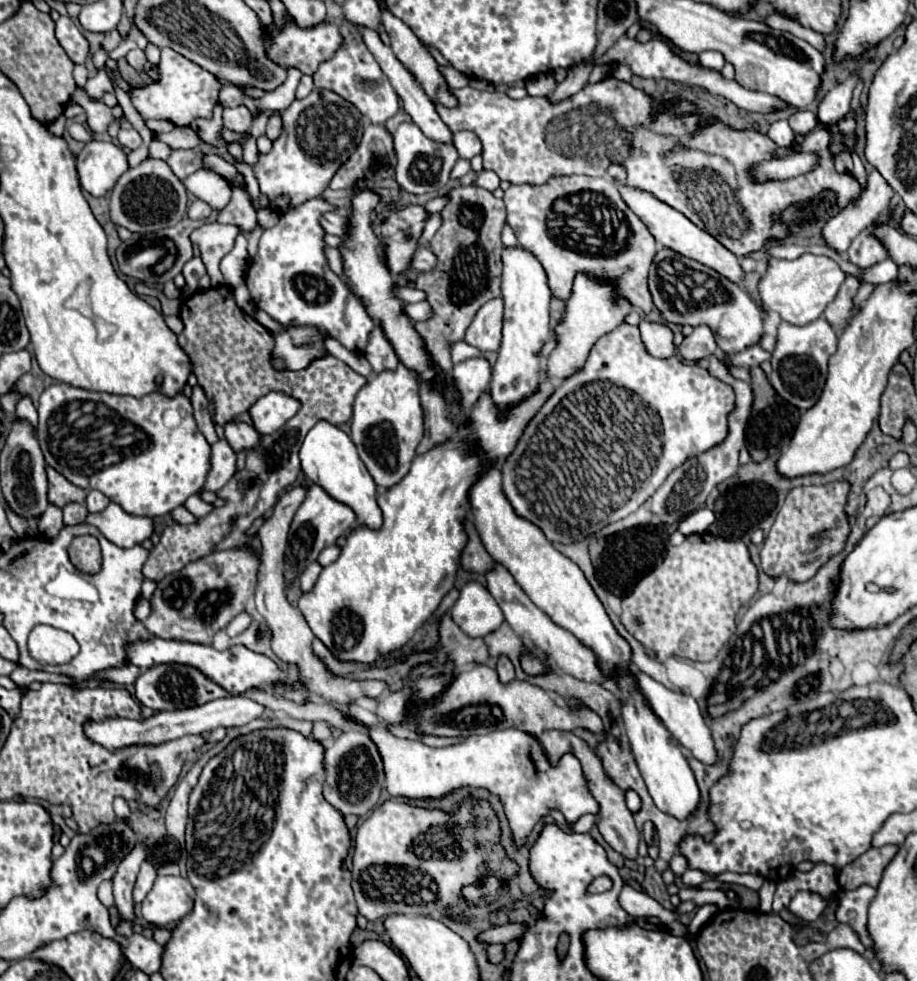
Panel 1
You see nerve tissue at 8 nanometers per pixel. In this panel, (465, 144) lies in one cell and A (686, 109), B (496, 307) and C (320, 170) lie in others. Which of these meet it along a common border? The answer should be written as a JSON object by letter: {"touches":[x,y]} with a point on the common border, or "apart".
{"A":{"touches":[476,135]},"B":"apart","C":"apart"}

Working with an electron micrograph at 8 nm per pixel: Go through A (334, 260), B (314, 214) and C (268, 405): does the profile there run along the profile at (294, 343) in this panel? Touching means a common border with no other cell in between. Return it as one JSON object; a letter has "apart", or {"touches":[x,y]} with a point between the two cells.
{"A":"apart","B":{"touches":[307,325]},"C":"apart"}

